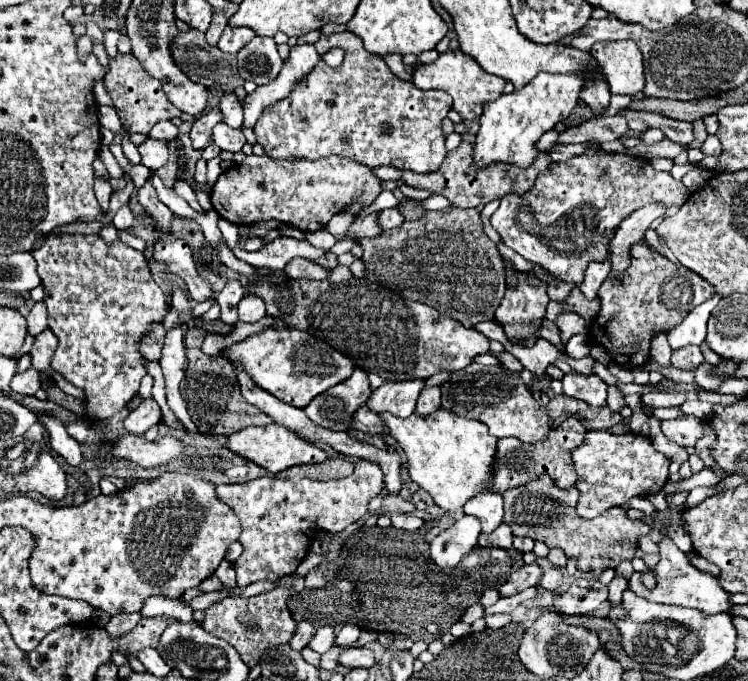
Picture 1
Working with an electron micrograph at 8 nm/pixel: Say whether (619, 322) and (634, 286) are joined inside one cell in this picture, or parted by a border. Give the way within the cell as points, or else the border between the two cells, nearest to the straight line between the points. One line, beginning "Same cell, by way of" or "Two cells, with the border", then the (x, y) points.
Same cell, by way of (626, 304)

